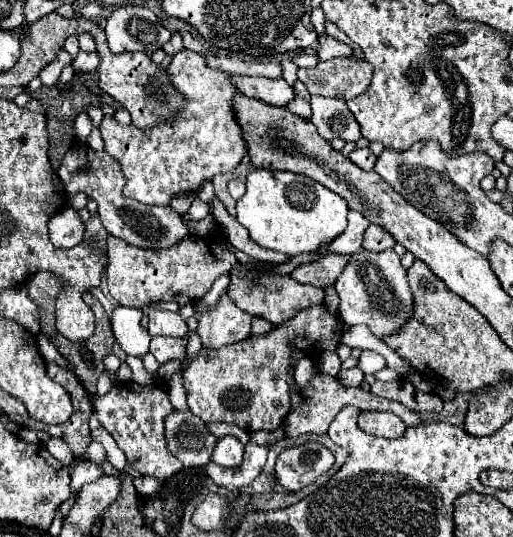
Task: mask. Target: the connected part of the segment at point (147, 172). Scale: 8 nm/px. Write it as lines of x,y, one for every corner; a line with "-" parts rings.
189,49
179,51
173,57
167,71
173,75
171,77
173,85
187,97
187,105
177,115
175,123
163,123
163,125
153,127
149,131
141,131
133,125
123,127
113,117
103,117
103,121
99,125
101,137
105,141
105,151
111,157
115,157
121,163
121,169
125,171
127,183
125,183
123,195
129,199
135,199
139,203
145,203
145,205
169,205
169,201
175,193
197,191
203,181
213,179
219,173
231,173
239,165
243,155
247,153
243,137
241,137
241,129
235,121
233,107
231,107
231,97
237,89
229,83
227,75
223,71
207,67
203,57
195,51
189,51

